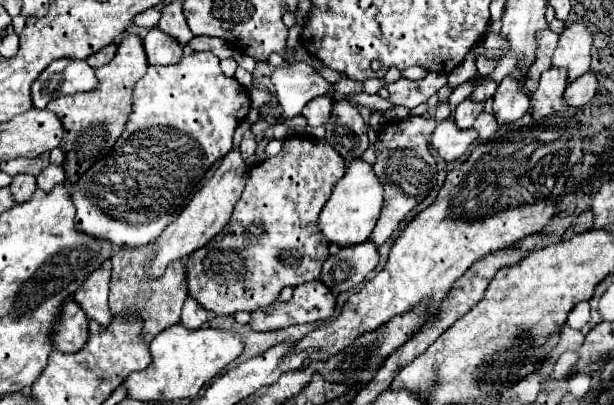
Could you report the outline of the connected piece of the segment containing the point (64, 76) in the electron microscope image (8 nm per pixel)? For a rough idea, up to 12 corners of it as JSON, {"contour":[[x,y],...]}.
{"contour":[[61,58],[31,86],[43,110],[59,96],[95,90],[95,70],[85,60]]}

